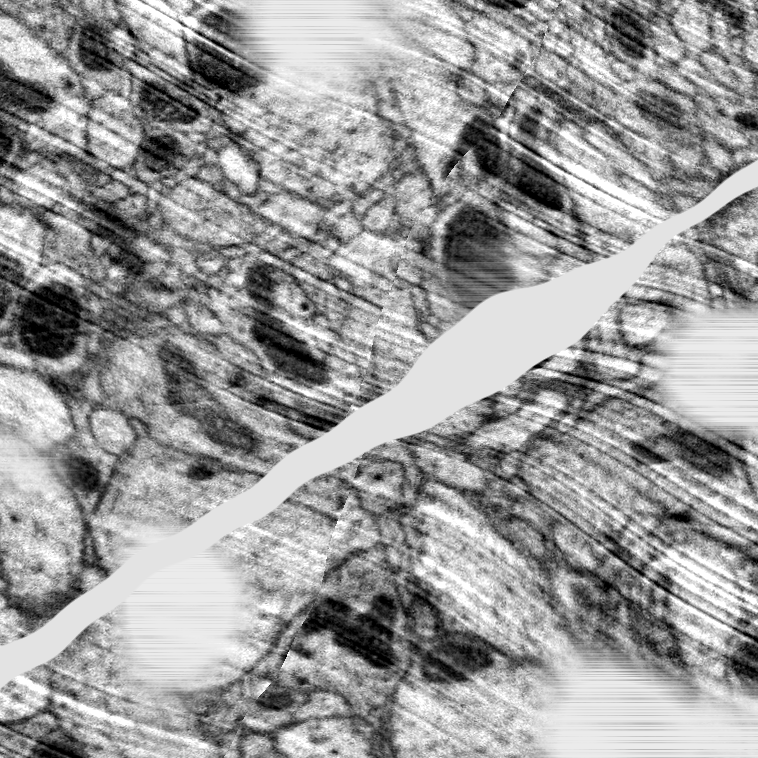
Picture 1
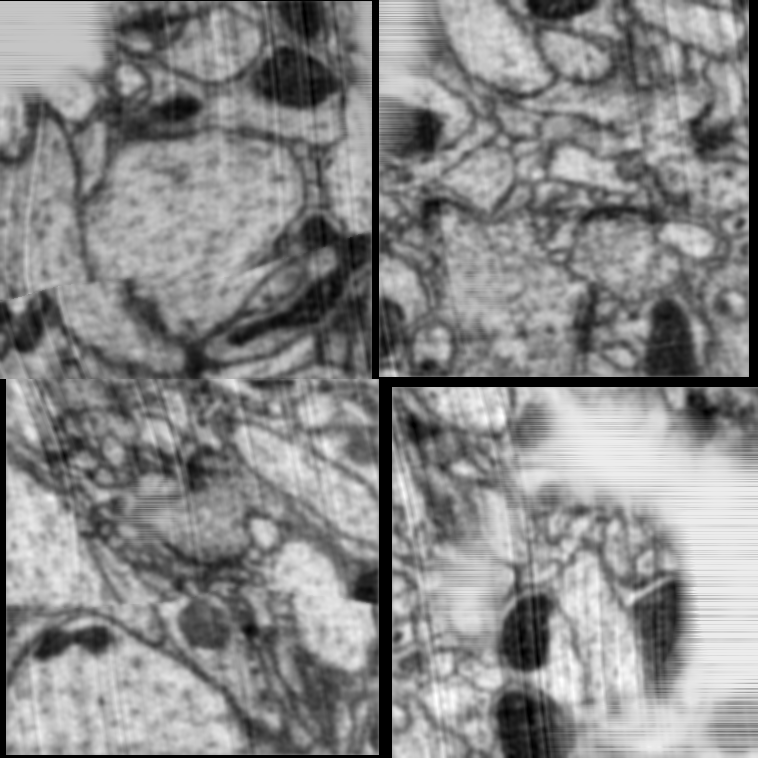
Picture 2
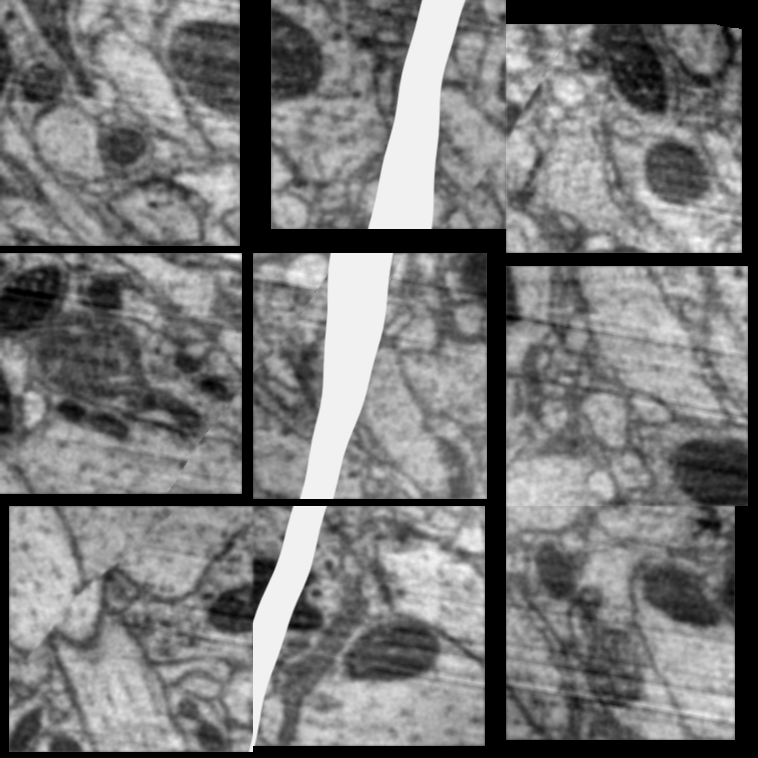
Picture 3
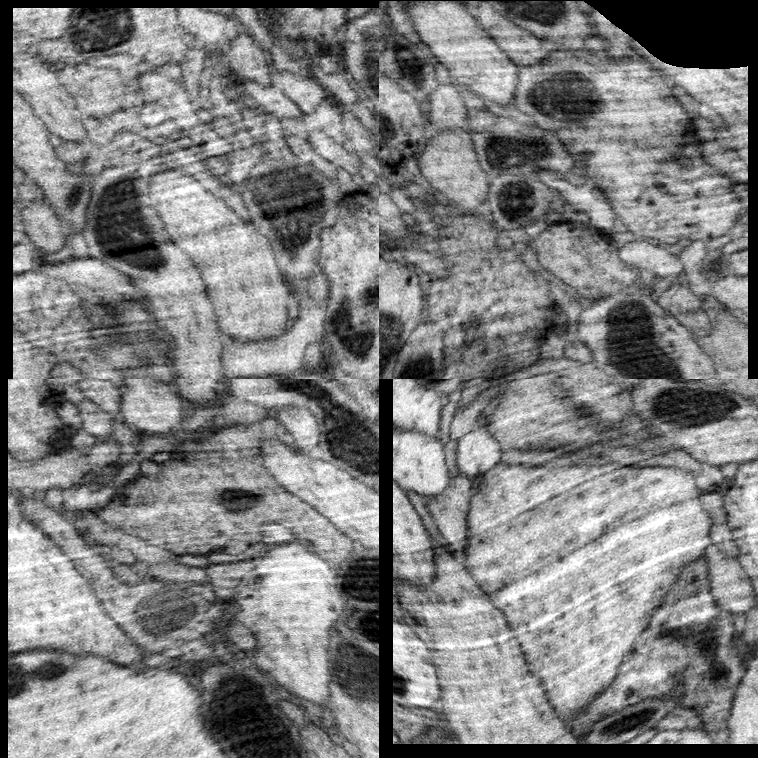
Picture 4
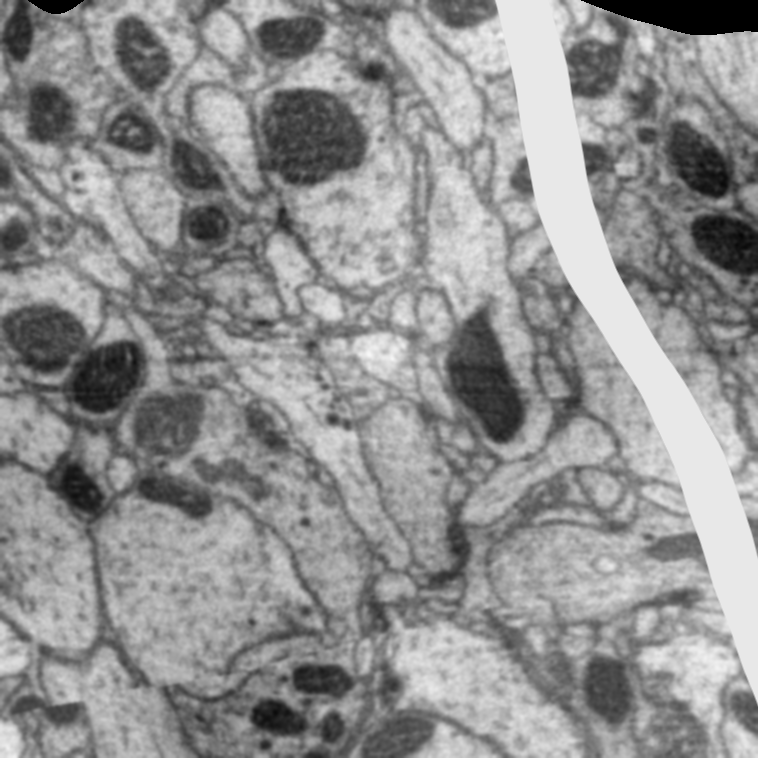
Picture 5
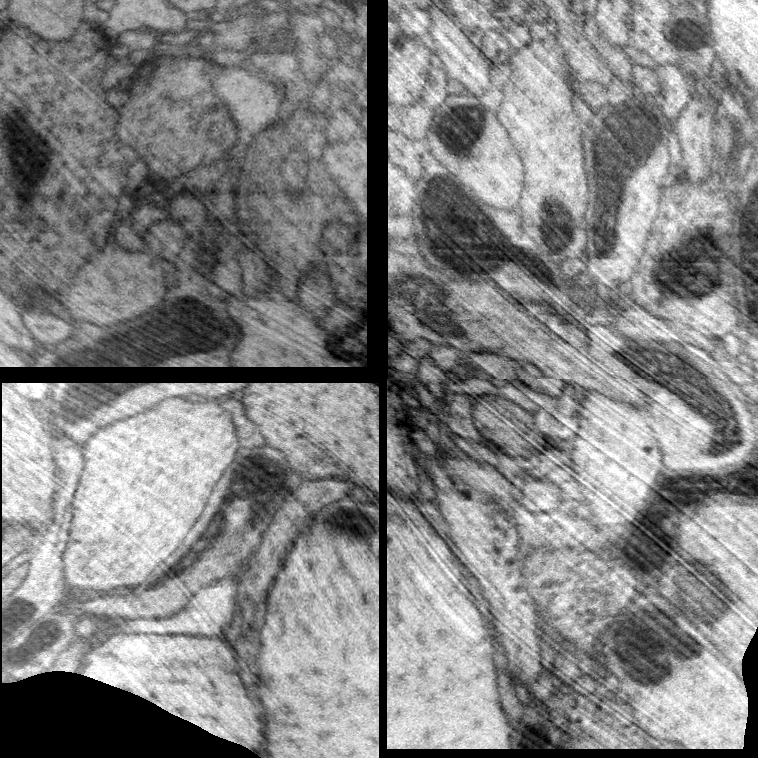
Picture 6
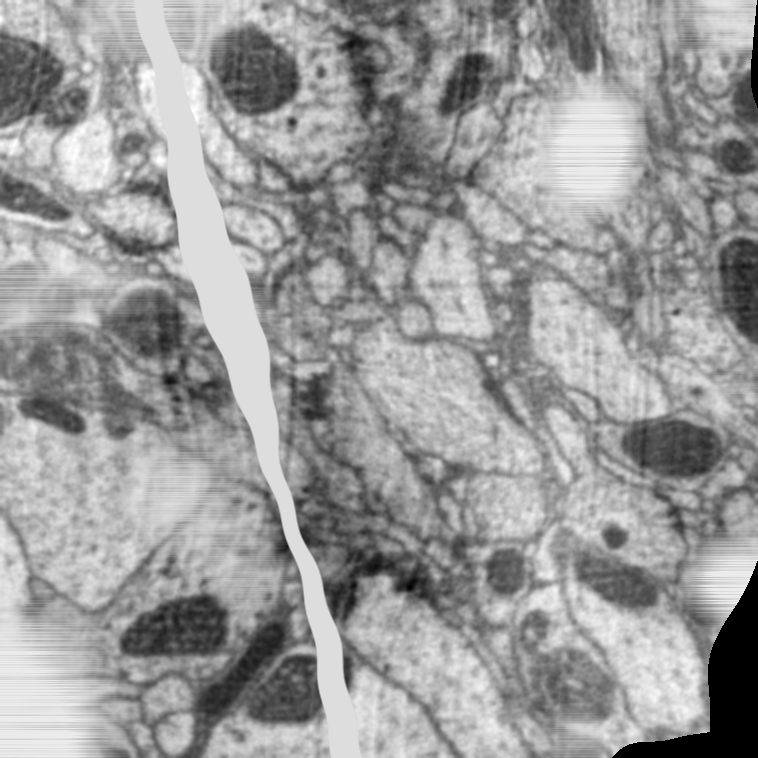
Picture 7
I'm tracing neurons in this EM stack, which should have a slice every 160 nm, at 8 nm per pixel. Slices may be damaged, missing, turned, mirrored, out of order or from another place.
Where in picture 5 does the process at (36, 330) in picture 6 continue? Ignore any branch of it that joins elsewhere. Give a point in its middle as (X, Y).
(122, 471)

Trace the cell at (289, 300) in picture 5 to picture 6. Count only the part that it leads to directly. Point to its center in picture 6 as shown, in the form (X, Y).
(141, 4)

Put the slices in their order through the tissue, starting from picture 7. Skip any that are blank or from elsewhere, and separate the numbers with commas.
7, 3, 5, 1, 4, 2, 6

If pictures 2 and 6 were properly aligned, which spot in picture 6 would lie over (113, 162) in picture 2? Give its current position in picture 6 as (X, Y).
(77, 428)

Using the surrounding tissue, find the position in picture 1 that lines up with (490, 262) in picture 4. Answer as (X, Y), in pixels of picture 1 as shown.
(121, 216)

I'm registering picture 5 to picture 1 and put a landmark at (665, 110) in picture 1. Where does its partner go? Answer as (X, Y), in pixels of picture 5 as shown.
(732, 241)

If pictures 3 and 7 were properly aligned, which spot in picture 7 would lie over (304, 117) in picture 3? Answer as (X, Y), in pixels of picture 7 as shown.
(277, 123)

